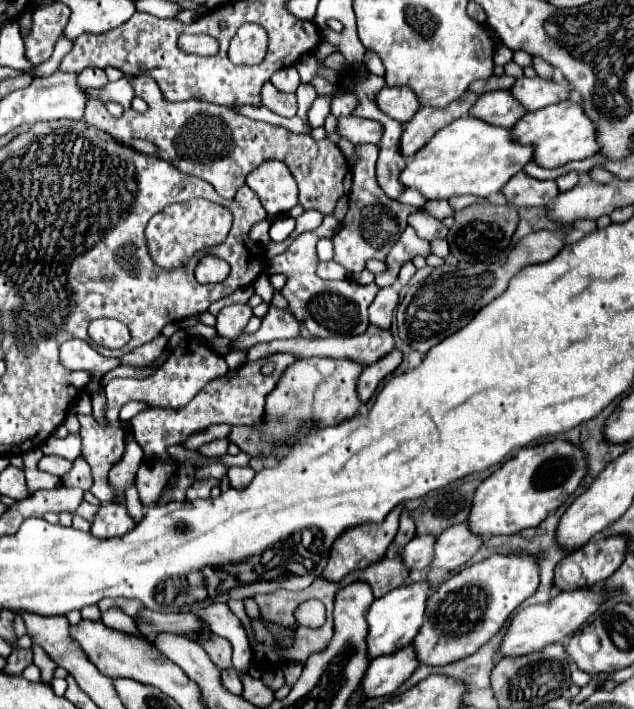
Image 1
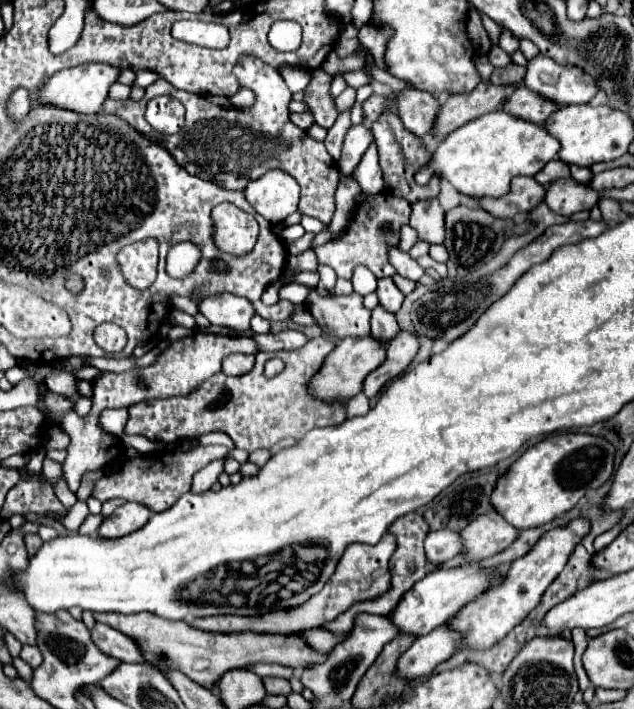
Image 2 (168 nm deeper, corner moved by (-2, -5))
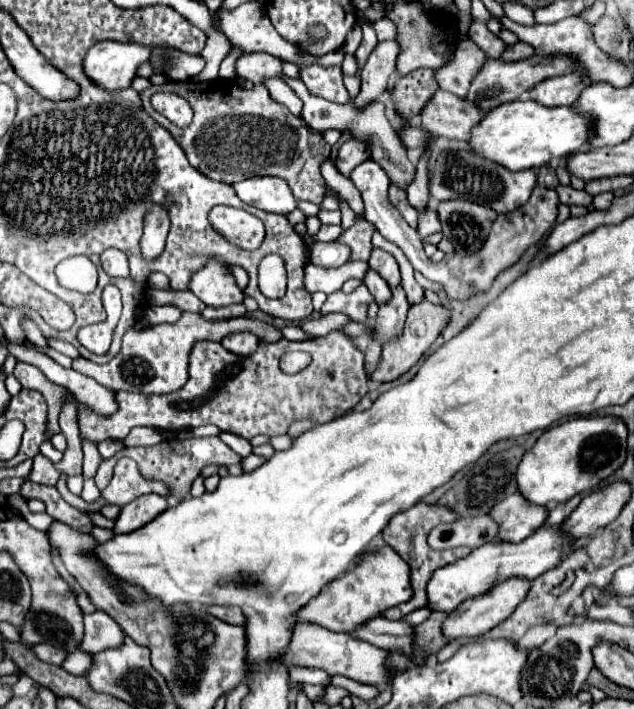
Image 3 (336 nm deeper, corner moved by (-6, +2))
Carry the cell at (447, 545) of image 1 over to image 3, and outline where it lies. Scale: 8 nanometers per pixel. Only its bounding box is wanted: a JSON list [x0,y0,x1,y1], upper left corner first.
[490,493,550,543]

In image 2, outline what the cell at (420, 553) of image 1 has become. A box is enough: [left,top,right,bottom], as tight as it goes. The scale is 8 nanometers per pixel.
[424,530,462,564]

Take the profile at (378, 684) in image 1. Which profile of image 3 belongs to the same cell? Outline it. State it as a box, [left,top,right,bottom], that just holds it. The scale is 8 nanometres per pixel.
[442,579,530,639]

